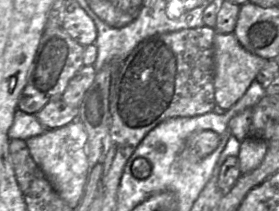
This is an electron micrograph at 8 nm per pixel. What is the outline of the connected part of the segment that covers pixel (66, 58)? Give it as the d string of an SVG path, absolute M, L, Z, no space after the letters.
M63 27L45 28L34 61L29 68L27 83L18 101L18 109L36 114L47 103L61 100L69 81L84 66L84 51L85 46L73 40Z

